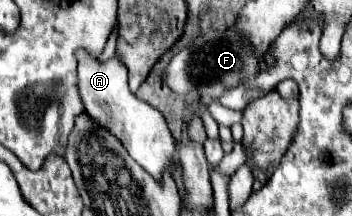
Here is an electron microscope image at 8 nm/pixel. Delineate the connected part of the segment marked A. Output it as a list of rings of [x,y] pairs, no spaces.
[[[78,49],[78,93],[84,103],[84,109],[98,121],[102,127],[110,129],[130,151],[136,163],[140,163],[156,179],[164,169],[172,169],[174,163],[174,137],[168,131],[168,125],[162,113],[138,99],[128,87],[128,71],[124,63],[114,53],[110,59],[94,59],[88,51]]]

